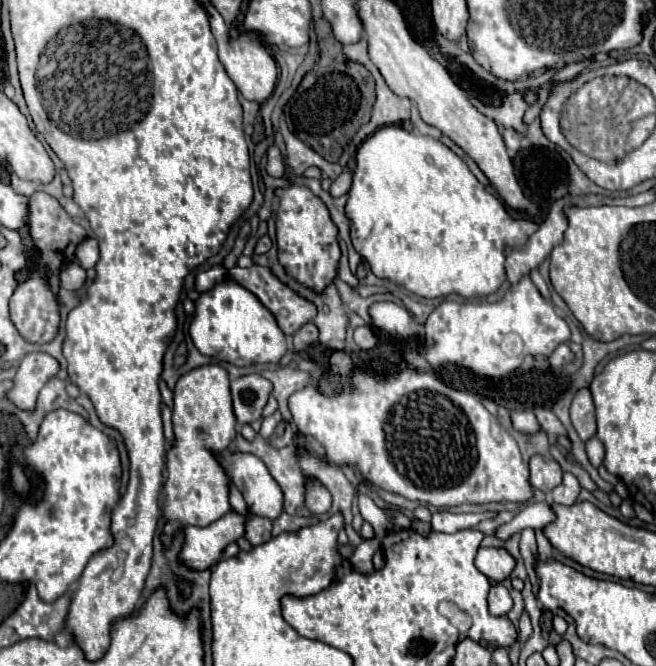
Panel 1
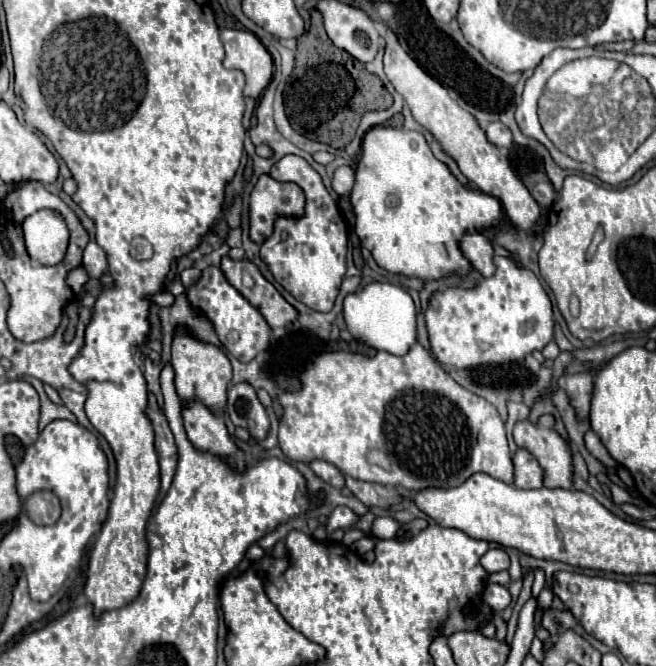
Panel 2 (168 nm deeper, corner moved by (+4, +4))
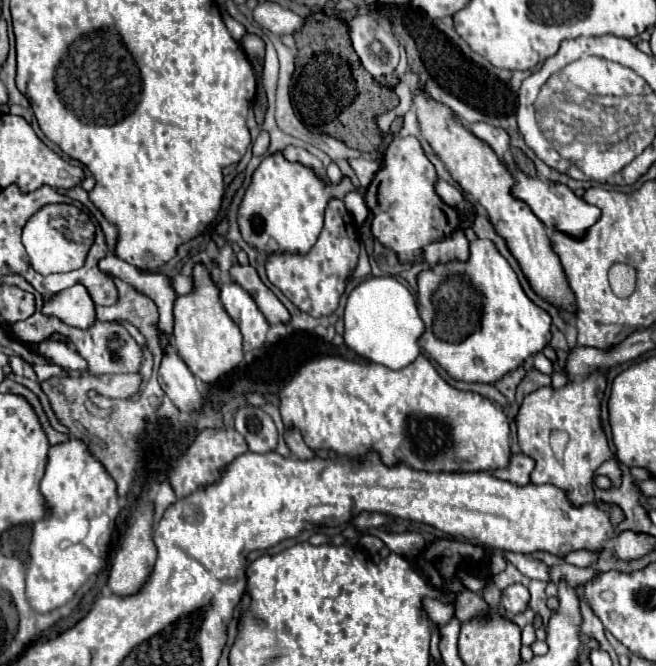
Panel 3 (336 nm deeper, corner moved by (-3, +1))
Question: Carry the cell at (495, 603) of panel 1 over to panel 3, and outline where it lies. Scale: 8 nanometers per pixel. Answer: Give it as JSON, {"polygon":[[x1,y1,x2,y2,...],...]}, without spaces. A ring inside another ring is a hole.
{"polygon":[[510,585,502,591,502,607,516,615,516,613,522,613,526,607,528,607,528,599,530,599,530,593,524,585]]}

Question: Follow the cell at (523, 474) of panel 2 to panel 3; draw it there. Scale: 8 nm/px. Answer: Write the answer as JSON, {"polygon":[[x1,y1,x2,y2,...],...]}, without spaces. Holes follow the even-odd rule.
{"polygon":[[518,453,512,455,510,465,506,469,498,469,492,475,502,481,510,481,514,485,528,485,532,471,534,471,534,459,526,457,524,453]]}

